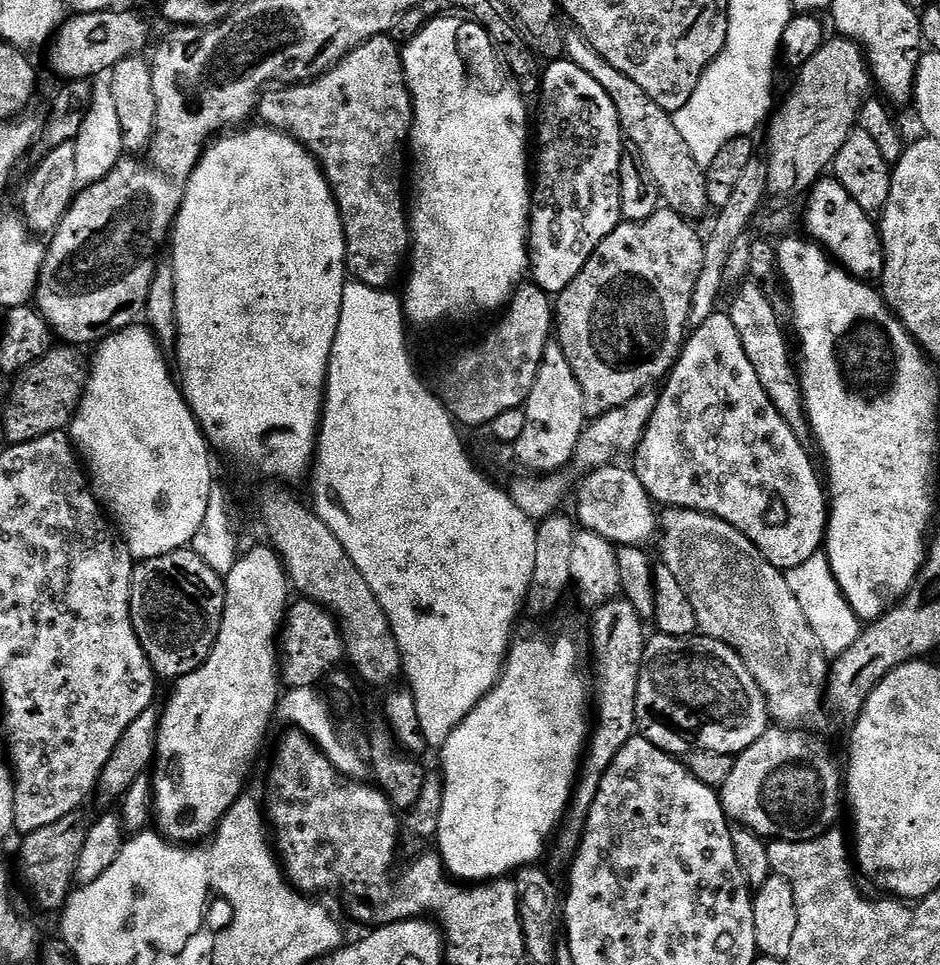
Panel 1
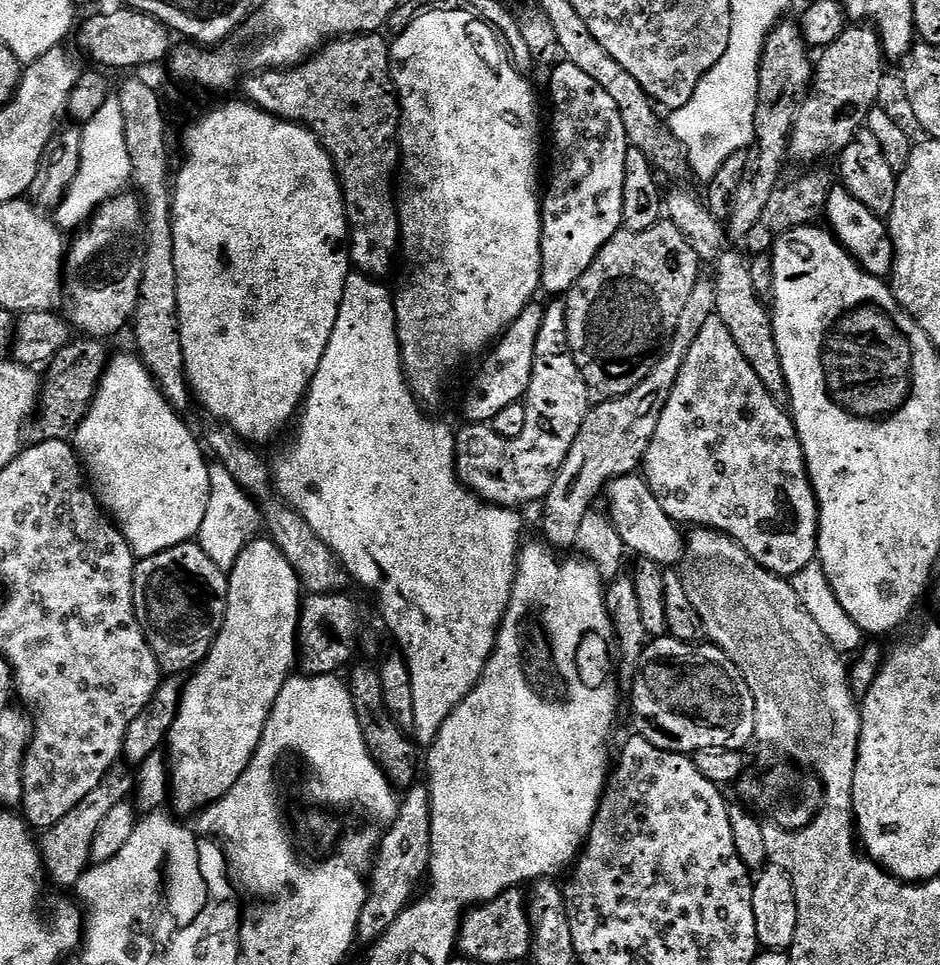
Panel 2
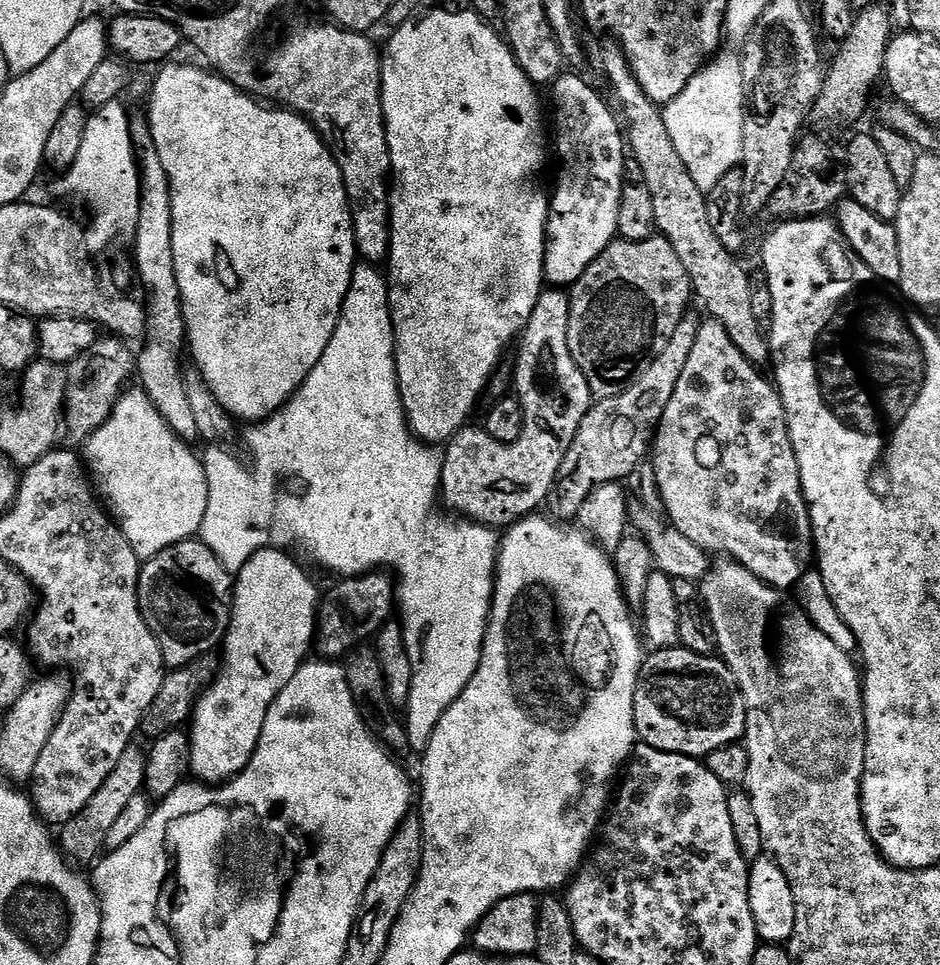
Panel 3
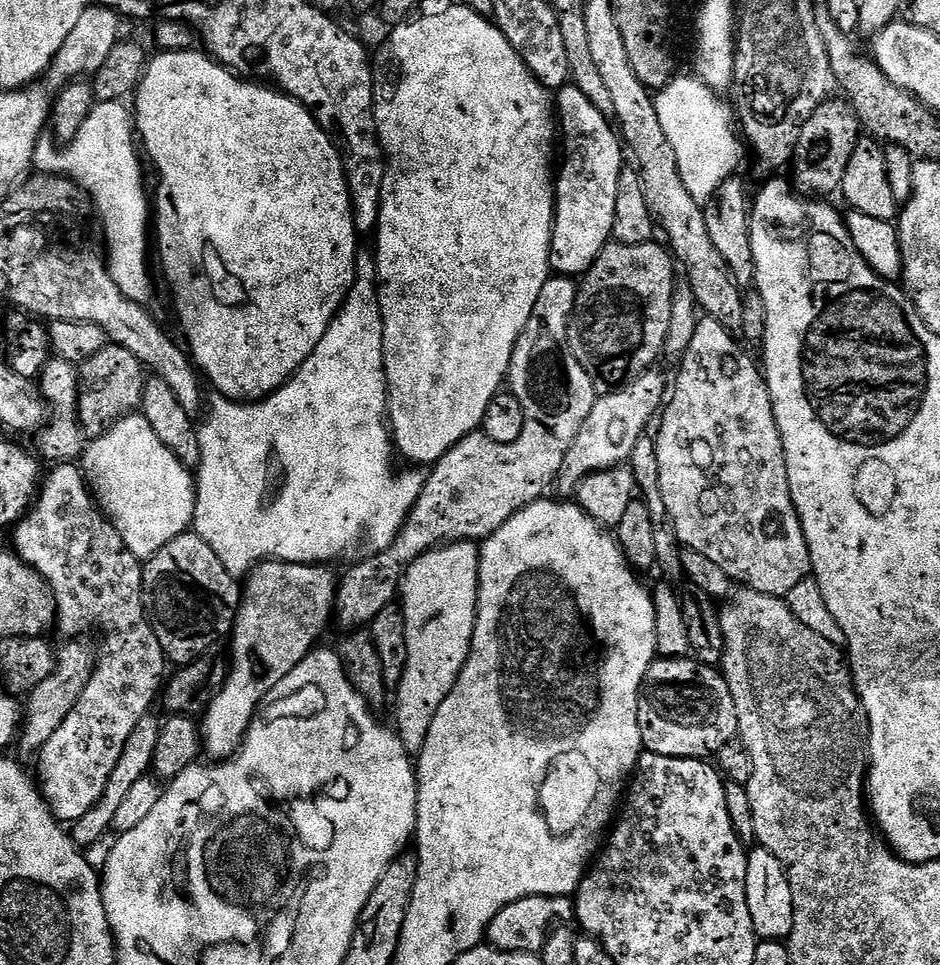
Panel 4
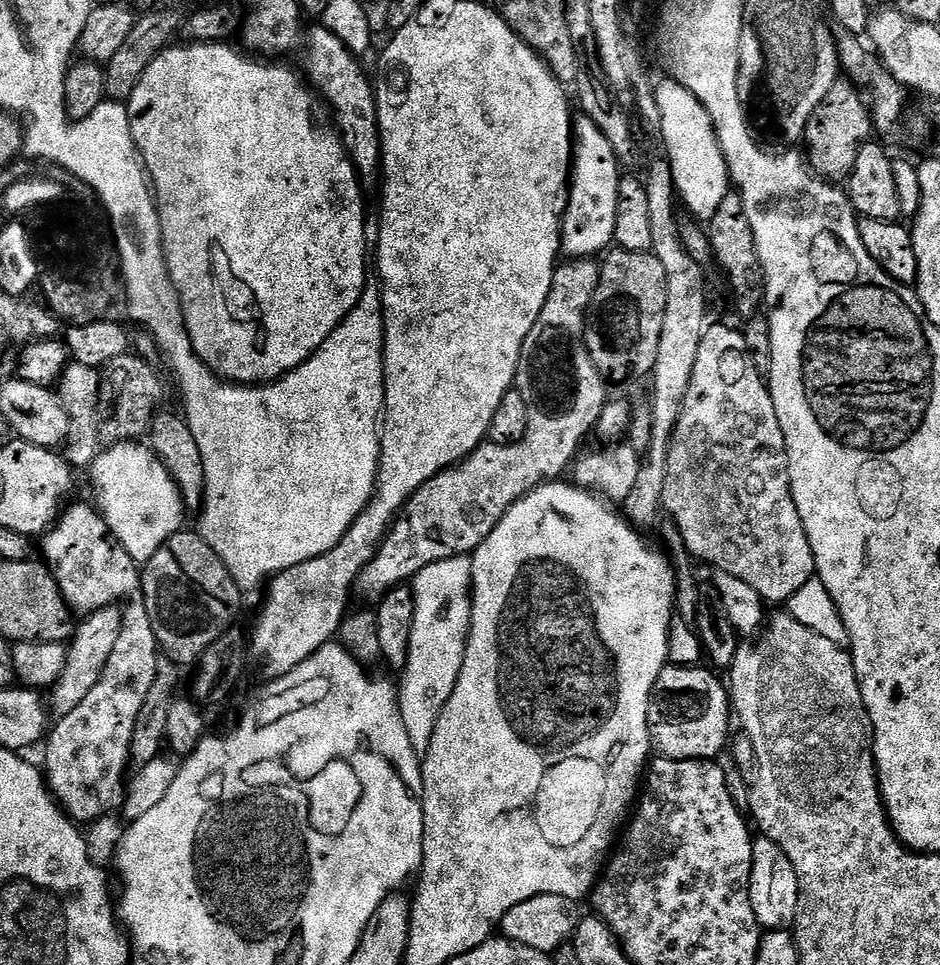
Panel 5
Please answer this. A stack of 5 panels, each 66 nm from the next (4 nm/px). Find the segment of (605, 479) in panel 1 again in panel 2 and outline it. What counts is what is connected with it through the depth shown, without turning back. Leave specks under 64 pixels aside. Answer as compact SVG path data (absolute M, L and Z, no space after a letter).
M643 475L620 476L613 480L606 489L607 496L607 515L612 517L612 524L618 534L622 534L622 542L629 553L637 552L637 557L652 560L661 566L676 566L683 561L686 551L685 537L676 521L668 517L662 506L658 506L658 498L654 498Z

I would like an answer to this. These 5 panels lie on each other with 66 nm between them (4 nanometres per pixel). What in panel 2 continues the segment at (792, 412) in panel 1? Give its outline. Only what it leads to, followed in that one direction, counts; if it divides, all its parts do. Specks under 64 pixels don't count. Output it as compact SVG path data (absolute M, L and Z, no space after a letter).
M672 192L669 196L667 193L662 200L662 212L684 235L686 242L700 256L701 261L717 259L716 276L714 275L715 315L720 316L722 322L726 322L726 330L730 330L730 338L734 338L734 342L738 342L738 350L742 350L742 358L746 358L746 362L750 362L754 374L758 374L758 382L762 382L762 386L766 386L770 395L777 398L783 397L787 393L788 387L786 378L782 374L782 358L778 358L778 346L774 342L774 330L769 309L754 290L754 282L750 278L746 260L743 260L736 252L724 252L725 225L716 220L714 214L710 214L707 203L701 197L699 200L692 192Z

